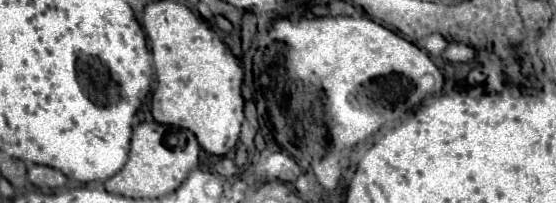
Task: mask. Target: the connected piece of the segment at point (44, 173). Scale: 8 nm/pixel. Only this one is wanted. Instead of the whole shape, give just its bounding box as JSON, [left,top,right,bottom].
[27,165,67,187]

